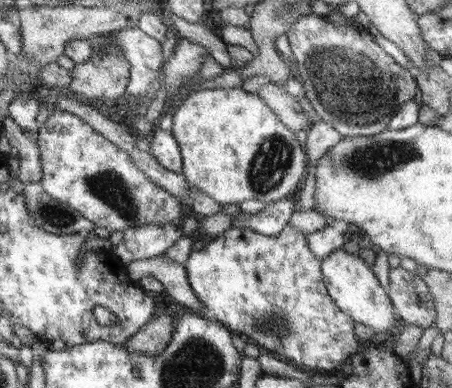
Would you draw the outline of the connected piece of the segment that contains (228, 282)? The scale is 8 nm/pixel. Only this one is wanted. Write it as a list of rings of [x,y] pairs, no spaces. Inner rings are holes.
[[[290,225],[279,235],[271,236],[236,227],[225,230],[203,249],[192,251],[184,268],[193,293],[206,307],[208,315],[224,323],[229,331],[281,358],[287,357],[289,363],[298,368],[331,371],[357,354],[362,341],[353,334],[355,321],[352,316],[341,311],[332,299],[325,283],[322,262],[309,248],[308,234]]]

